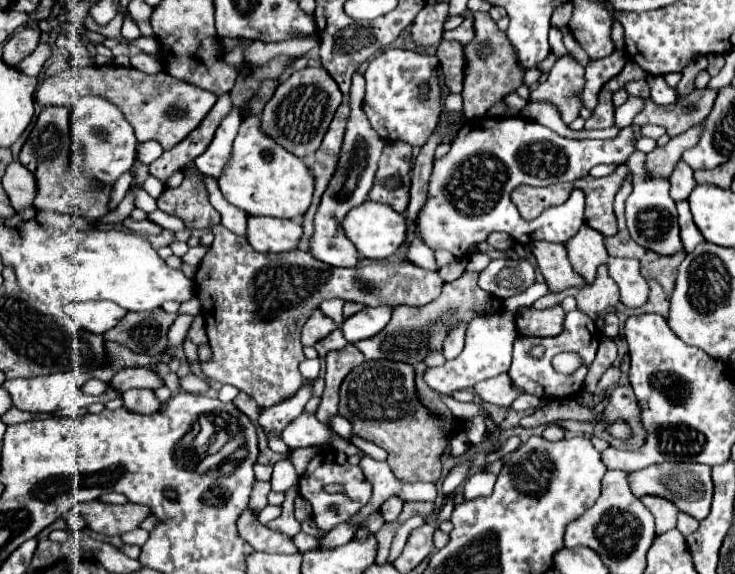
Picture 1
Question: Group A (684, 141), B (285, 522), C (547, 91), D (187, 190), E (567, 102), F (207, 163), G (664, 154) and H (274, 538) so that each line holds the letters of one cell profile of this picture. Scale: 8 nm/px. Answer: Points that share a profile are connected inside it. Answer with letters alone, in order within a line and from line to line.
A G
B
C E
D
F
H

